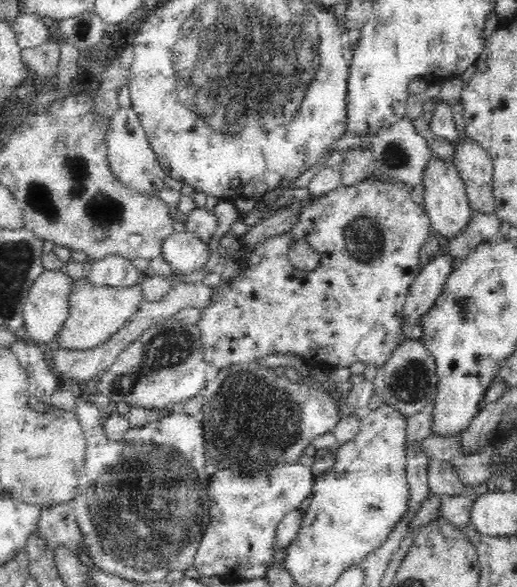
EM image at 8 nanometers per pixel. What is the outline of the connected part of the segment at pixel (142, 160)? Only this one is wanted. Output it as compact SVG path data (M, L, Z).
M119 108L109 119L110 129L106 135L110 168L118 178L137 191L161 192L165 187L166 171L159 163L158 155L151 147L146 128L142 126L138 112L131 108Z

